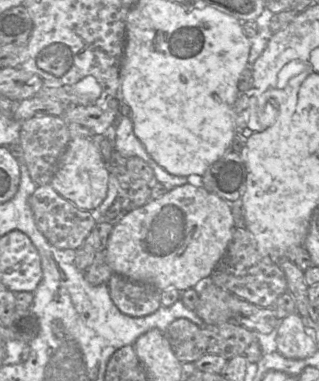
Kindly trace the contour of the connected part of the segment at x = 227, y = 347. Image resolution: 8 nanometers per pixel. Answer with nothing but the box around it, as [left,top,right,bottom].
[165,318,257,363]

